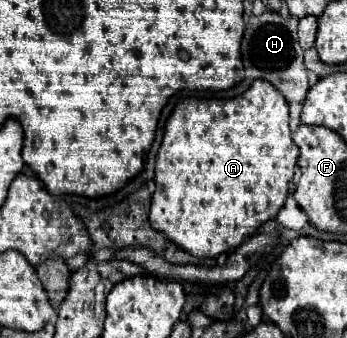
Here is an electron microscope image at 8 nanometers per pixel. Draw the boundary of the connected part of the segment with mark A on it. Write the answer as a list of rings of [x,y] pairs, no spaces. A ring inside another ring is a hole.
[[[256,80],[252,82],[252,86],[236,98],[230,99],[182,99],[176,104],[172,116],[168,118],[166,126],[164,126],[164,138],[162,138],[162,146],[158,150],[156,156],[156,192],[152,196],[152,208],[150,208],[150,222],[156,230],[166,232],[166,236],[176,242],[180,248],[184,248],[186,252],[190,252],[192,256],[198,258],[214,258],[222,252],[232,252],[238,244],[242,244],[248,236],[252,236],[260,224],[272,220],[278,210],[284,206],[284,200],[288,196],[290,190],[290,180],[294,176],[294,166],[298,160],[298,146],[294,144],[292,136],[290,136],[290,128],[288,128],[288,108],[286,108],[286,98],[272,86],[266,84],[266,80]]]

